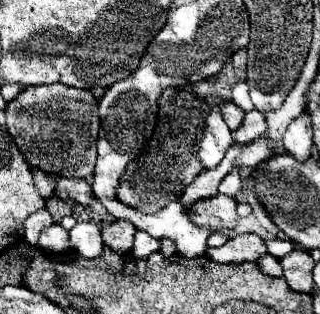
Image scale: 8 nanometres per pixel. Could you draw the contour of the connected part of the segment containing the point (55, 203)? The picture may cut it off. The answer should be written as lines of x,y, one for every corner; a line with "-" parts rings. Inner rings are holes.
49,197
47,199
47,211
53,215
53,221
61,221
61,217
65,215
71,215
73,213
73,207
75,203
73,201
61,201
61,199
55,199
55,197

